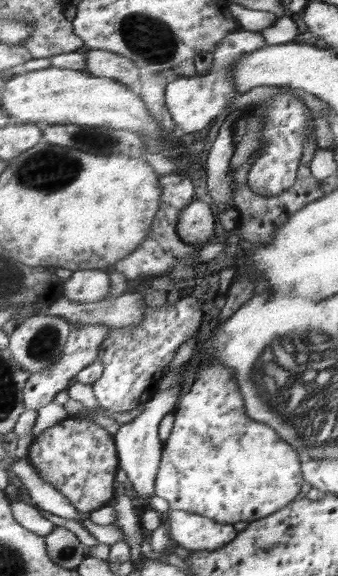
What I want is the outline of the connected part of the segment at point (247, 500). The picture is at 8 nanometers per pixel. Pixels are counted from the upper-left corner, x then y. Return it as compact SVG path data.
M208 359L207 365L201 366L199 377L195 379L195 384L185 390L174 409L175 423L172 426L171 434L166 440L166 445L163 446L162 461L159 465L158 477L155 479L155 495L163 497L169 503L170 510L187 511L208 516L208 519L216 520L218 523L235 524L238 521L252 522L267 518L268 515L274 514L275 511L282 510L290 501L294 502L298 493L302 493L300 491L300 487L304 483L302 481L302 459L300 459L298 450L292 444L284 443L276 435L274 429L270 429L268 425L254 423L252 418L245 414L244 400L242 394L240 394L240 390L238 390L235 375L235 371L232 371L231 367L227 367L227 364L217 363L217 359Z

